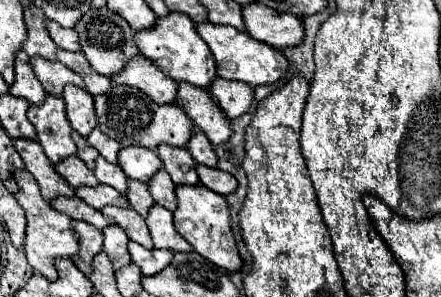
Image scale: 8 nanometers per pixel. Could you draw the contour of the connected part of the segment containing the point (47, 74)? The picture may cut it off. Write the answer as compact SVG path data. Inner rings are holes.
M33 56L29 62L31 62L33 72L39 78L39 82L43 84L47 94L61 96L65 84L75 84L75 86L85 88L83 82L81 82L81 76L75 74L73 70L69 70L67 66L63 66L61 62L47 60L47 58L41 58L41 56Z

